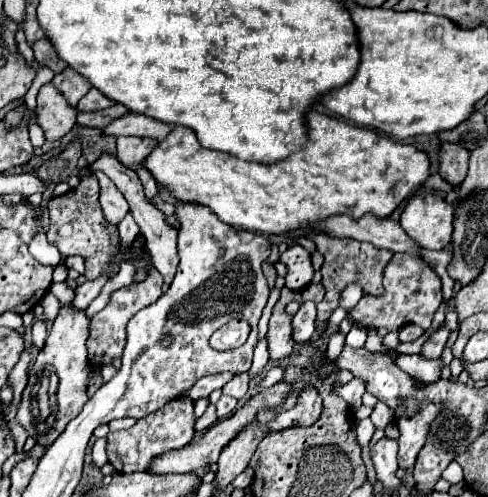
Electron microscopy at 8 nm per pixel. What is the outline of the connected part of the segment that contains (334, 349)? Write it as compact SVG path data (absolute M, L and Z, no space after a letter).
M339 330L330 336L329 342L327 344L327 349L325 352L328 361L326 365L334 367L333 362L340 355L344 344L345 336L341 332L339 332Z

